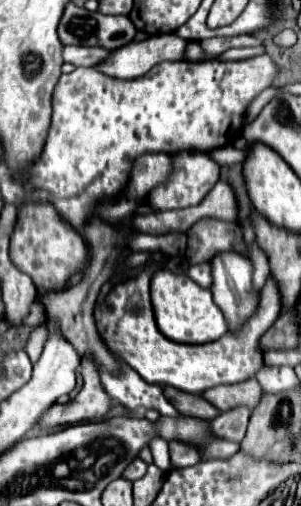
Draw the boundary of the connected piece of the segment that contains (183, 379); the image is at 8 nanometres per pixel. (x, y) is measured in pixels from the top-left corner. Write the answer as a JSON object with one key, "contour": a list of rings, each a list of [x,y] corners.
{"contour":[[[151,251],[143,271],[129,281],[123,281],[109,291],[103,301],[103,307],[95,309],[97,329],[103,335],[103,341],[111,351],[115,351],[129,367],[133,367],[141,379],[147,383],[161,383],[171,385],[175,389],[187,393],[203,393],[217,385],[233,385],[255,377],[259,367],[263,367],[263,351],[261,351],[261,337],[263,333],[275,323],[279,317],[279,291],[273,279],[269,277],[265,289],[261,291],[259,307],[251,319],[247,319],[241,329],[227,331],[221,339],[205,343],[205,345],[183,345],[167,339],[155,325],[151,299],[149,299],[149,283],[151,277],[165,265],[169,255],[161,251]]]}

